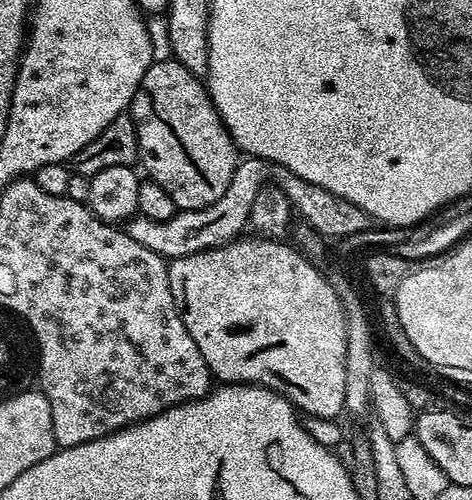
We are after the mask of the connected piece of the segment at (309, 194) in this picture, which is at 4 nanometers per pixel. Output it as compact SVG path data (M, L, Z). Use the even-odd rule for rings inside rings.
M251 156L239 162L227 190L208 207L179 210L170 220L156 221L136 215L127 221L124 228L136 242L170 261L199 253L204 249L214 249L216 246L226 245L227 242L235 240L245 230L255 197L268 184L281 190L289 199L291 208L297 214L299 212L305 220L303 222L318 232L319 236L326 239L329 237L343 239L351 235L350 221L354 219L350 217L350 209L346 209L346 200L300 179L294 172L286 167L280 167L274 161Z

